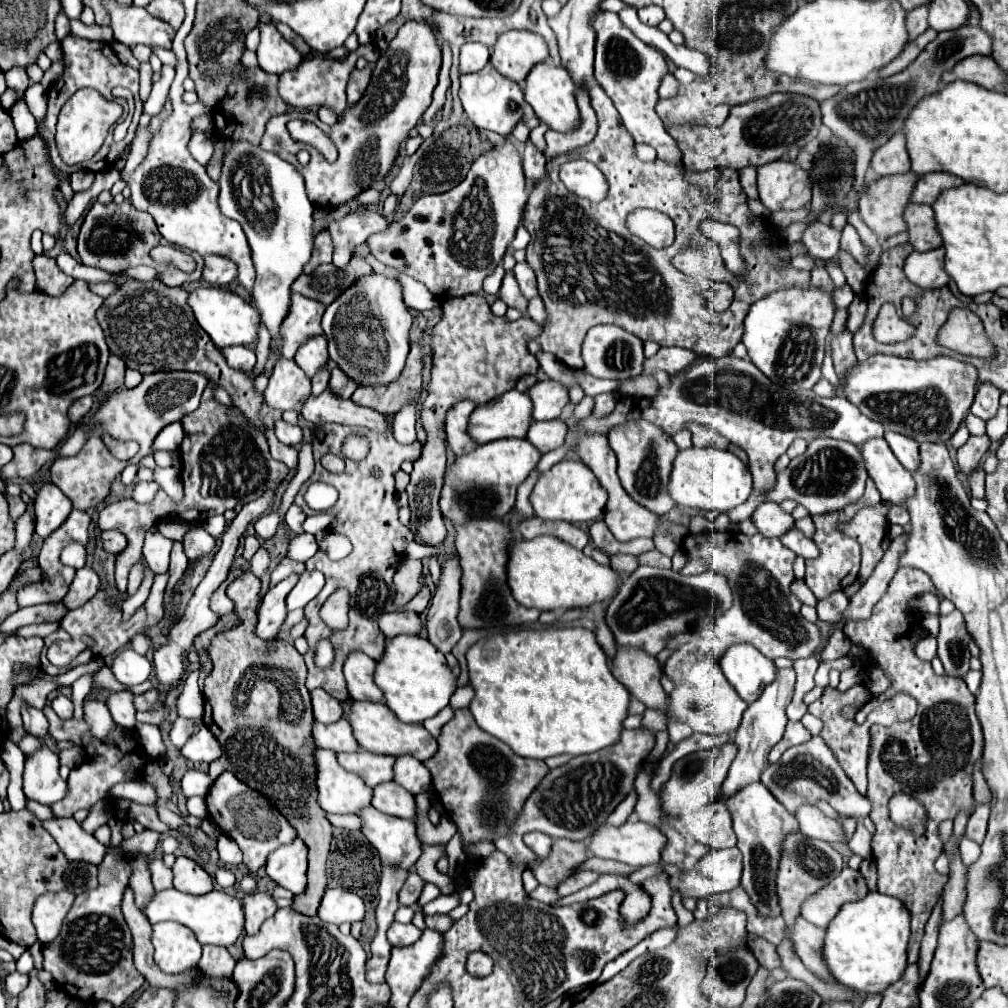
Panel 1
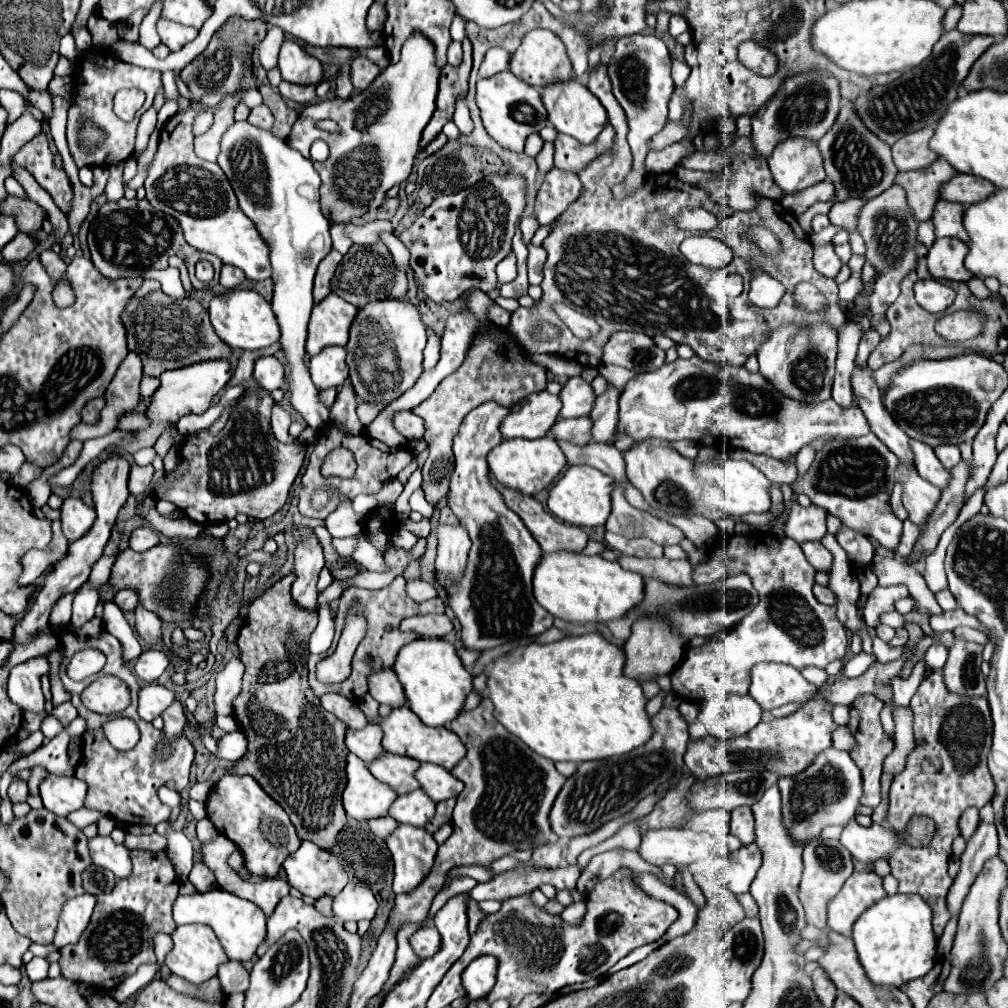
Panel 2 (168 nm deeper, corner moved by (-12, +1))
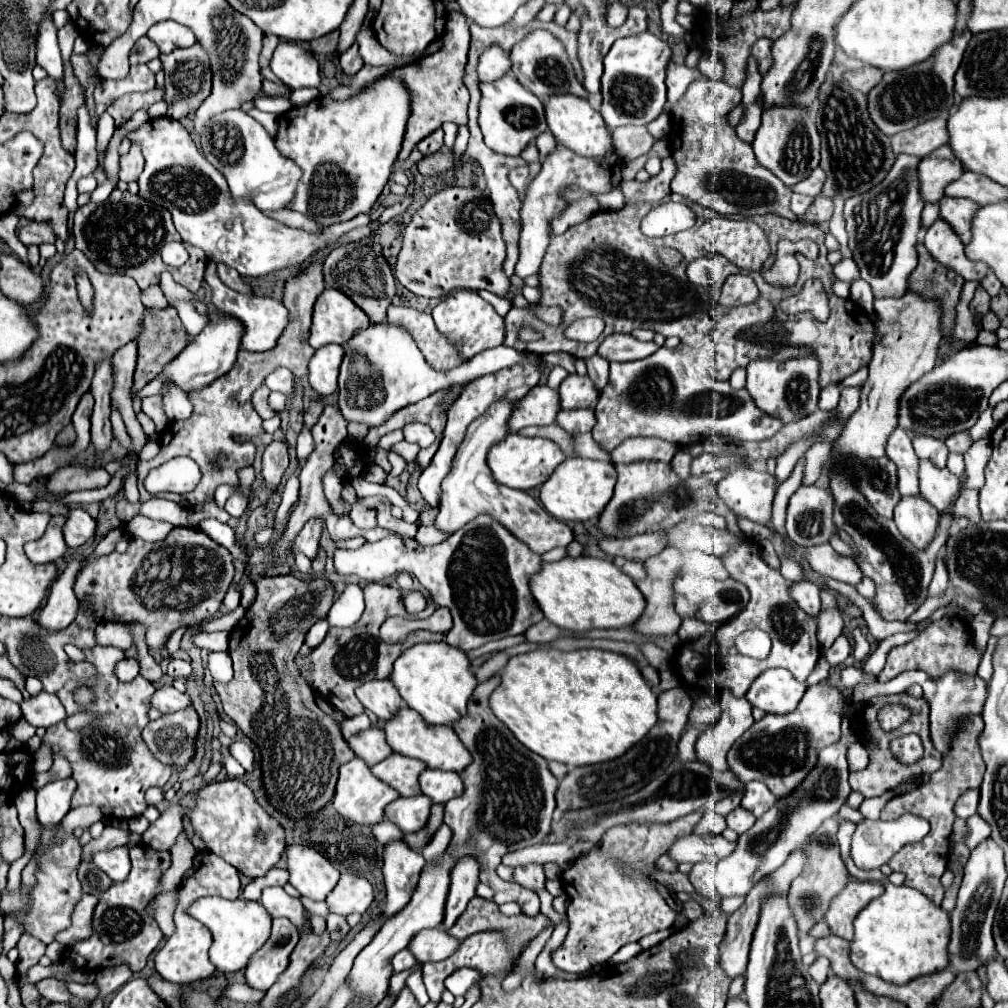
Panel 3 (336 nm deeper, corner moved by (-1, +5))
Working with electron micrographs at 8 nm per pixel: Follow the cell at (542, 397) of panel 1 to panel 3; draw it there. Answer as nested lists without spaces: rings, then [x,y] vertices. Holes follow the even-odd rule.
[[[567,375],[559,387],[561,395],[561,407],[563,409],[585,409],[593,407],[599,399],[597,387],[593,387],[593,381],[589,381],[587,375]]]

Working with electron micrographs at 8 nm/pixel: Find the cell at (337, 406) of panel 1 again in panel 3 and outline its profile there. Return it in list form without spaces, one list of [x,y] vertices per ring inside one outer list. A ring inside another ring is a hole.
[[[409,423],[405,425],[405,439],[409,443],[417,443],[419,447],[431,447],[435,441],[437,441],[437,435],[431,431],[429,425],[423,425],[423,423]]]

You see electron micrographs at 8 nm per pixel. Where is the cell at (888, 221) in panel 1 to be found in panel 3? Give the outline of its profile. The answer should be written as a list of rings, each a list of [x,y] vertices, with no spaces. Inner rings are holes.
[[[943,145],[929,153],[929,157],[923,157],[919,163],[919,181],[921,181],[921,195],[925,201],[939,201],[945,197],[945,187],[961,177],[965,167],[957,157],[953,157],[953,151],[949,145]]]

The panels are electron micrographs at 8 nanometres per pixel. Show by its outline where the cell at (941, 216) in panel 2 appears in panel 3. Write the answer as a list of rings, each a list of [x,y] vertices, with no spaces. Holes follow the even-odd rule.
[[[941,199],[941,217],[955,229],[955,233],[961,237],[965,245],[971,241],[971,221],[975,217],[973,213],[977,213],[979,209],[981,207],[971,199]]]

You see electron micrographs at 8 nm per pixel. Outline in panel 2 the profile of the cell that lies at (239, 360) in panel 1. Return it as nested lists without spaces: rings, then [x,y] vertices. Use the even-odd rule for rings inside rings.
[[[258,357],[254,363],[254,379],[268,391],[282,387],[284,365],[276,357]]]

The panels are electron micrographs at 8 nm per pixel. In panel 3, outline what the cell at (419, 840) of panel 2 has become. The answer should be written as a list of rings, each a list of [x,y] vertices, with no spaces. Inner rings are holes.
[[[393,841],[385,845],[385,865],[383,877],[387,887],[385,899],[385,917],[397,915],[409,901],[417,887],[419,873],[425,865],[425,859],[419,851],[413,851],[405,845],[405,841]]]

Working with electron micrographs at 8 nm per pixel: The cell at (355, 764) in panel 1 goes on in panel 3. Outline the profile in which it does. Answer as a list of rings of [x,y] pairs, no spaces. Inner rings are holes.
[[[389,755],[385,761],[371,767],[373,775],[391,785],[395,791],[401,793],[401,797],[413,797],[421,795],[419,789],[419,775],[425,771],[427,765],[419,759],[411,759],[405,755]]]

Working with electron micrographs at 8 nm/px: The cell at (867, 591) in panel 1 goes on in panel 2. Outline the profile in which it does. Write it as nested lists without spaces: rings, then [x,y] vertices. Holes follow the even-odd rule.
[[[960,461],[958,465],[952,467],[950,481],[942,489],[940,501],[936,503],[934,511],[928,515],[924,527],[920,529],[920,537],[918,537],[912,553],[906,559],[902,559],[906,565],[912,565],[912,561],[920,561],[922,557],[930,555],[936,549],[944,529],[950,527],[958,519],[958,515],[966,503],[966,483],[972,475],[972,469],[974,469],[972,461]]]

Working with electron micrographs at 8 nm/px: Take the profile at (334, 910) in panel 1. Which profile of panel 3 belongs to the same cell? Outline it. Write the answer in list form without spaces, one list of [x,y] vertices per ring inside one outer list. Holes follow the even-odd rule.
[[[343,873],[337,887],[325,899],[331,913],[349,915],[349,913],[365,913],[373,903],[375,893],[373,885],[355,873]]]

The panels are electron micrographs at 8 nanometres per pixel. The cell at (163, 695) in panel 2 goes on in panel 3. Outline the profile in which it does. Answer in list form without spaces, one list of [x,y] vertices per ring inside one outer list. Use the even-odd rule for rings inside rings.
[[[161,687],[151,697],[151,707],[157,707],[161,713],[175,713],[191,707],[193,701],[187,693],[179,693],[175,687]]]

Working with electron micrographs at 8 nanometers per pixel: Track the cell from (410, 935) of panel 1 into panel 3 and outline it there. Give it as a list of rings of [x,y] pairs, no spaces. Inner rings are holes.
[[[437,927],[417,933],[417,937],[413,937],[413,941],[409,943],[409,951],[417,957],[419,963],[445,961],[459,949],[459,945],[461,945],[459,939],[451,937],[449,933]]]

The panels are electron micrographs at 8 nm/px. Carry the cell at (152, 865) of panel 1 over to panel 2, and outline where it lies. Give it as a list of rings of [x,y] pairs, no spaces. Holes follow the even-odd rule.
[[[132,851],[132,873],[126,879],[116,881],[114,889],[108,895],[96,897],[96,907],[92,913],[92,919],[84,933],[80,935],[78,943],[66,945],[60,949],[60,969],[62,975],[76,983],[86,983],[96,991],[114,991],[124,977],[130,977],[136,973],[136,969],[144,963],[156,963],[154,955],[154,943],[152,937],[156,931],[172,933],[176,929],[176,923],[172,921],[172,901],[178,897],[178,877],[174,873],[174,867],[168,859],[168,855],[162,853],[148,853],[148,851]]]

